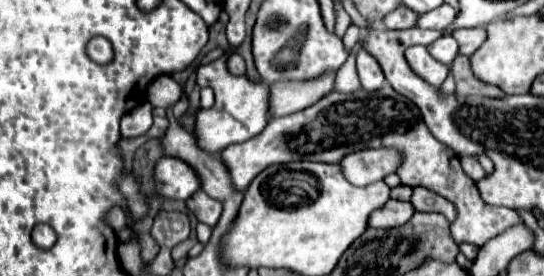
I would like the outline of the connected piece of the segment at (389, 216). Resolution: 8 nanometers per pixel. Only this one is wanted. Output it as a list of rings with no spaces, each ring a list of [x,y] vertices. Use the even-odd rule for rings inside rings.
[[[387,201],[381,209],[375,209],[369,215],[369,227],[399,227],[405,225],[415,213],[413,205],[407,201]]]

